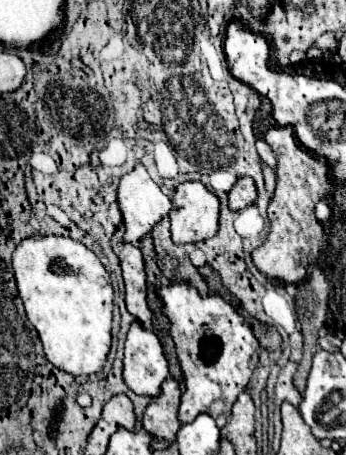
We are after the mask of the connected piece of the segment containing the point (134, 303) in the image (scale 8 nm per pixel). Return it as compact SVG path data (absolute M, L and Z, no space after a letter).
M119 226L112 237L114 253L122 265L122 277L126 285L126 309L146 327L152 329L152 313L146 305L146 273L144 261L138 247L121 243L125 228Z

